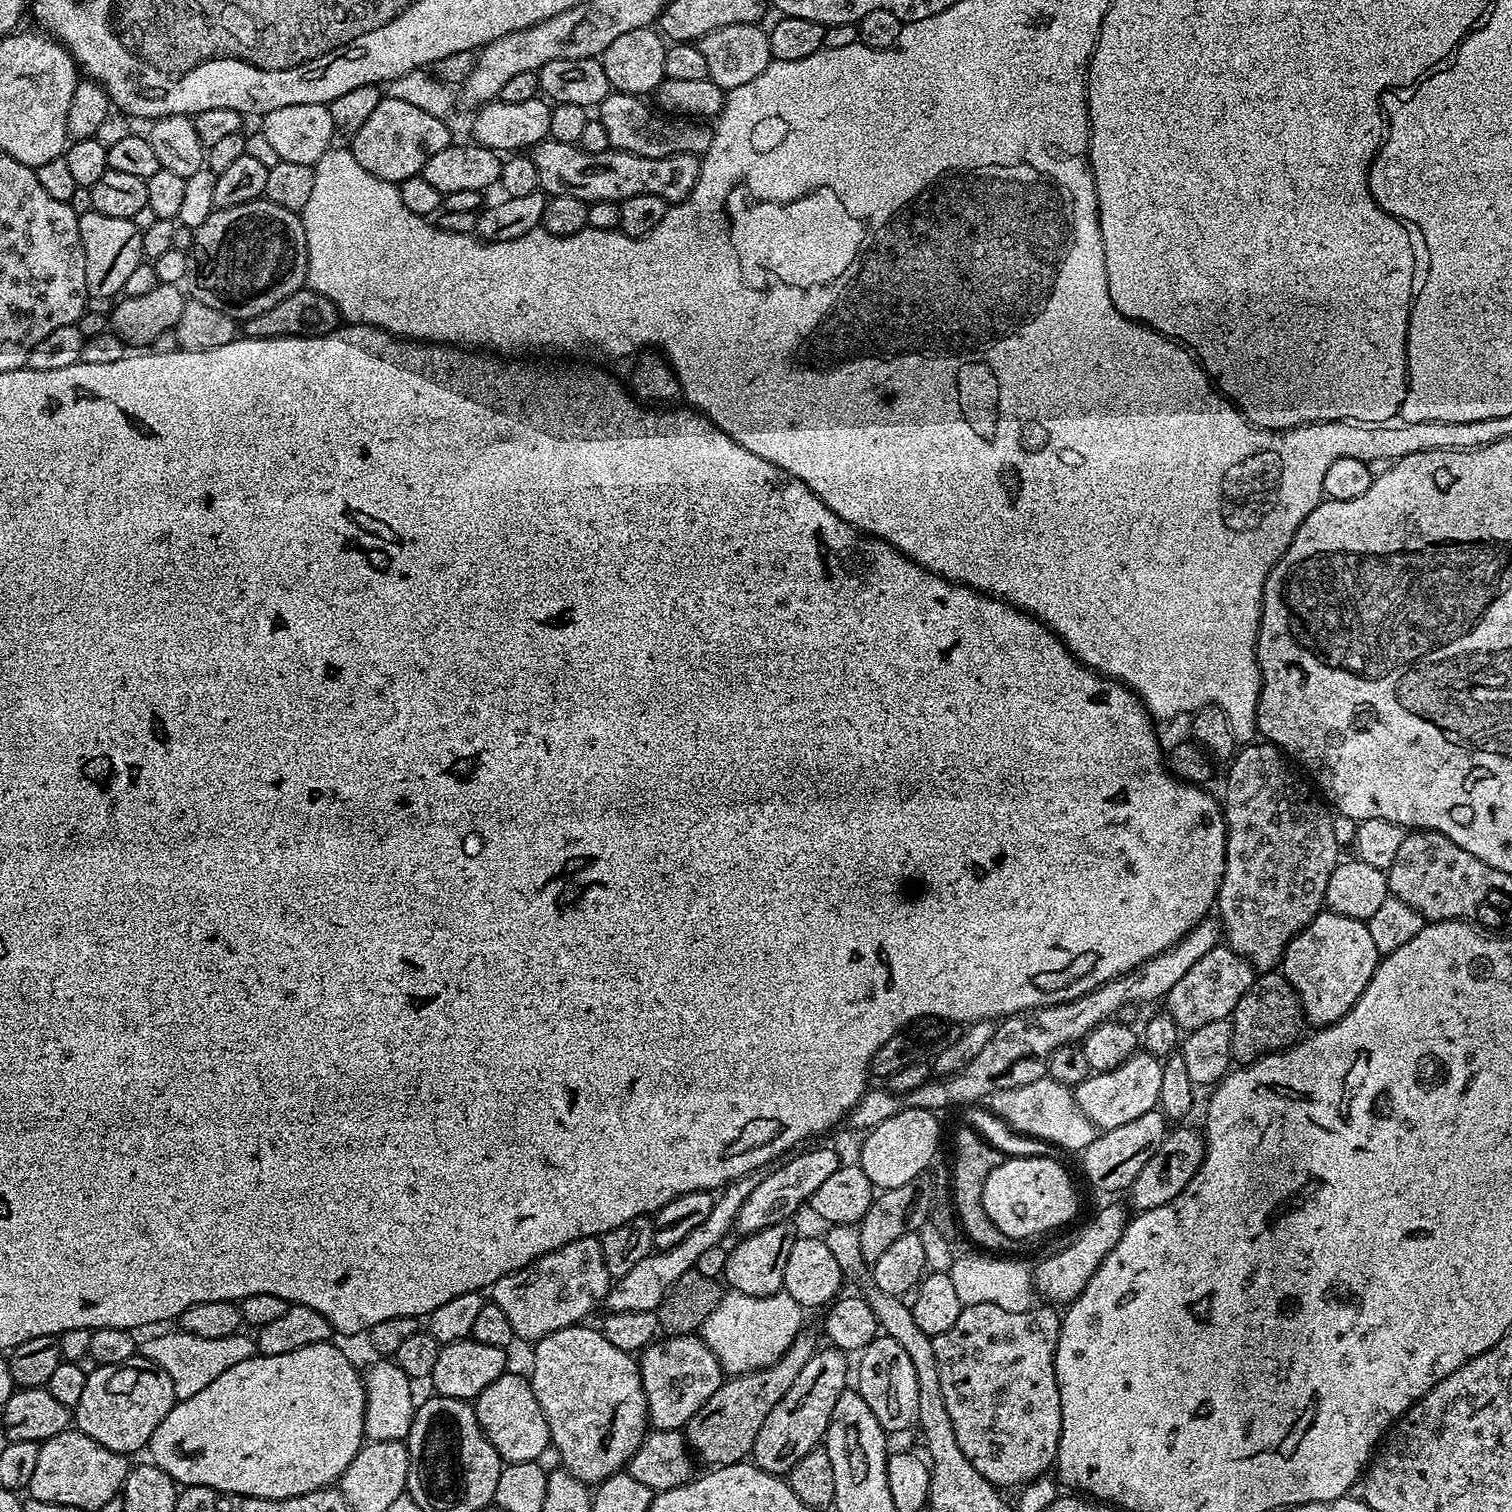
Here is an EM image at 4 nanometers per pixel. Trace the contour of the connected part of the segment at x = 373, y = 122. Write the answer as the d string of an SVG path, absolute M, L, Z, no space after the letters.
M385 95L370 114L370 118L366 118L362 130L358 130L358 134L350 137L350 151L354 154L354 158L358 158L358 166L370 170L374 178L382 178L386 182L399 186L406 178L421 175L426 162L434 158L438 150L446 150L449 144L453 143L454 136L444 123L441 117L426 114L423 110L417 110L415 106L409 106L408 103L401 102L398 98Z

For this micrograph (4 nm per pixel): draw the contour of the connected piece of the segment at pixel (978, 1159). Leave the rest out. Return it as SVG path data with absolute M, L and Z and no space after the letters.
M960 1126L960 1129L957 1130L956 1157L952 1160L950 1199L956 1213L959 1231L963 1235L965 1232L980 1247L977 1249L988 1254L1012 1254L1015 1253L1012 1251L1018 1248L1017 1240L1002 1234L1002 1230L998 1230L998 1226L994 1226L994 1222L990 1222L990 1218L982 1206L982 1186L986 1186L986 1178L990 1178L990 1170L994 1170L1005 1159L1004 1154L995 1149L990 1142L984 1140L974 1129Z

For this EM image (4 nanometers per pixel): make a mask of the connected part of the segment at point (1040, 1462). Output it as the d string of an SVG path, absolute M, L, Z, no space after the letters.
M970 1304L958 1314L958 1322L954 1322L954 1326L950 1326L950 1330L946 1330L946 1334L932 1337L934 1358L938 1358L938 1378L942 1382L942 1398L946 1398L946 1414L950 1414L950 1422L954 1422L954 1438L958 1442L962 1454L966 1454L970 1466L974 1466L974 1470L978 1470L978 1474L982 1474L982 1478L986 1478L1001 1490L1012 1487L1015 1489L1017 1486L1030 1484L1033 1480L1041 1479L1047 1473L1044 1471L1047 1468L1049 1471L1056 1463L1058 1438L1062 1430L1062 1410L1060 1409L1054 1358L1058 1350L1058 1334L1060 1333L1062 1316L1055 1307L1043 1307L1033 1306L1027 1308L1025 1312L1015 1312L1014 1310L1002 1310L1002 1306L994 1306L993 1304Z

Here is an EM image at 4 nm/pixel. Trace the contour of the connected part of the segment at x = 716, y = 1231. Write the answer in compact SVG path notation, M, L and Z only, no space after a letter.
M751 1172L748 1176L730 1182L723 1188L722 1194L715 1197L710 1214L706 1217L706 1222L702 1222L702 1226L694 1226L694 1230L690 1230L690 1234L686 1234L686 1238L682 1238L682 1242L678 1242L678 1246L653 1251L651 1256L642 1258L642 1262L638 1262L638 1266L634 1266L634 1270L619 1277L614 1286L609 1287L606 1297L607 1311L646 1310L655 1312L664 1295L670 1290L670 1286L674 1286L674 1282L678 1282L678 1278L682 1278L682 1274L695 1269L698 1257L705 1250L710 1250L710 1246L715 1244L723 1245L725 1243L724 1235L728 1231L730 1233L733 1231L738 1210L742 1210L742 1202L746 1202L746 1198L750 1198L751 1191L754 1190L754 1186L758 1186L760 1179L762 1179L760 1172Z

